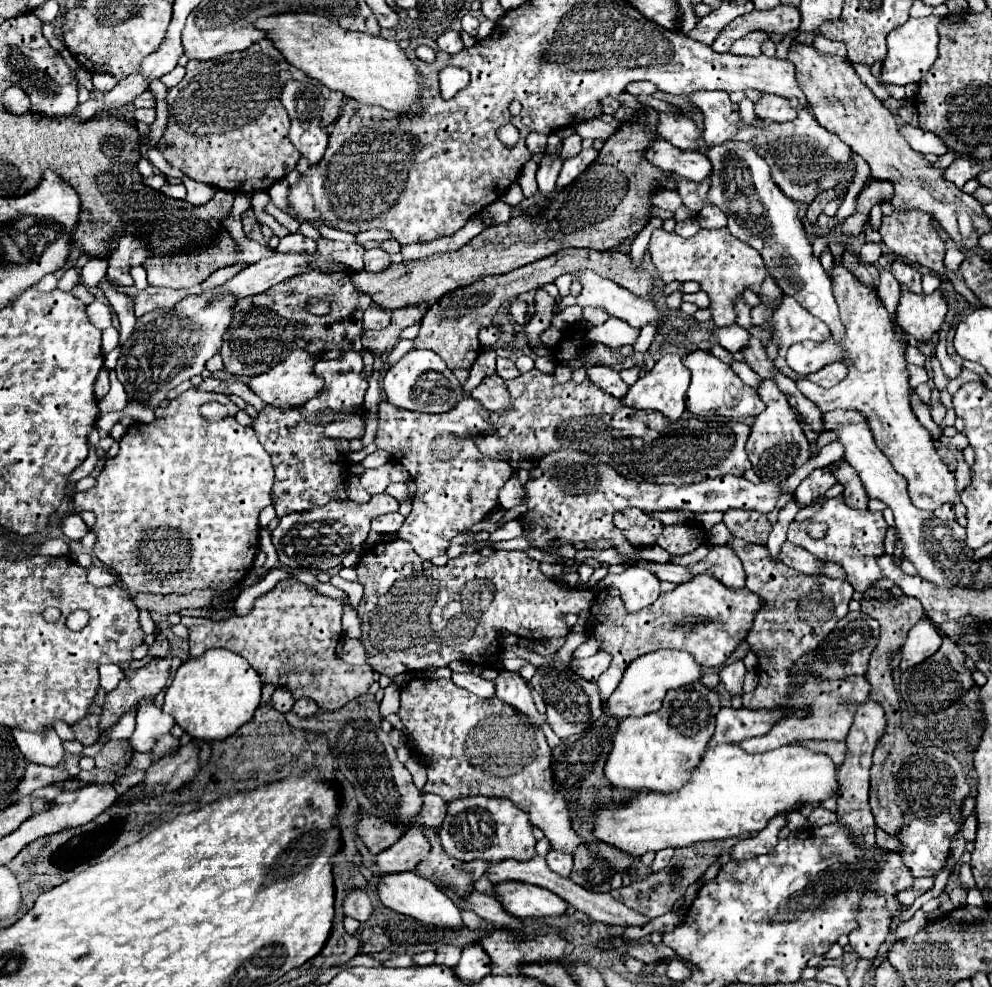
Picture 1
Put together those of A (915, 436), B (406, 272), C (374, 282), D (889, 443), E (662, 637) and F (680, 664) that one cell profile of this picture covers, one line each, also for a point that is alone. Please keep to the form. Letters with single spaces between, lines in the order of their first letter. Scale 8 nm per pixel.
A D
B C
E
F

